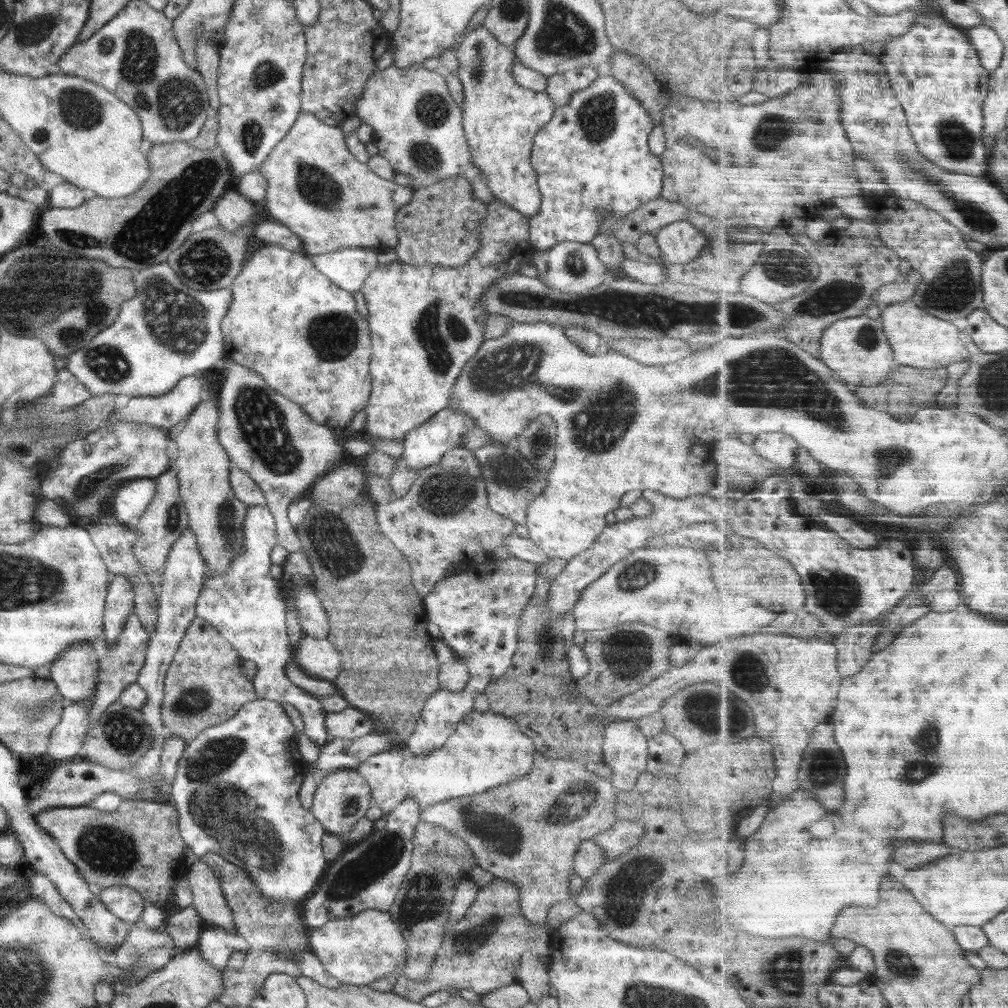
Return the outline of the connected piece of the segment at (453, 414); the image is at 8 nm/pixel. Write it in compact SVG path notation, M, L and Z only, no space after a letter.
M442 409L425 423L413 428L405 435L403 443L403 455L400 458L400 465L411 468L413 471L426 468L431 464L438 464L438 461L453 448L460 447L463 442L463 434L475 427L472 417L460 411Z

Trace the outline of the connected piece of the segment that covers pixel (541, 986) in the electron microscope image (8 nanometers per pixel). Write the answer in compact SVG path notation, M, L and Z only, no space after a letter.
M526 951L521 956L519 966L518 984L529 994L530 1002L541 999L544 995L550 995L549 974L547 966L536 953Z

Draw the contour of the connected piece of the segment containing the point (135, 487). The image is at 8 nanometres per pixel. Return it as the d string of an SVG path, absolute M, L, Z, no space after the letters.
M134 479L122 483L109 502L109 512L120 524L132 524L146 510L155 491L153 479Z

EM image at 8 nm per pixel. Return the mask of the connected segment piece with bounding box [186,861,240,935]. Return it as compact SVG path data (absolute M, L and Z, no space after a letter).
M198 861L193 862L188 868L189 872L186 881L189 882L189 887L193 894L192 906L197 910L199 917L204 922L204 926L207 928L218 927L224 929L227 933L240 935L237 932L236 925L233 923L232 911L227 905L218 878L216 878L211 866Z

